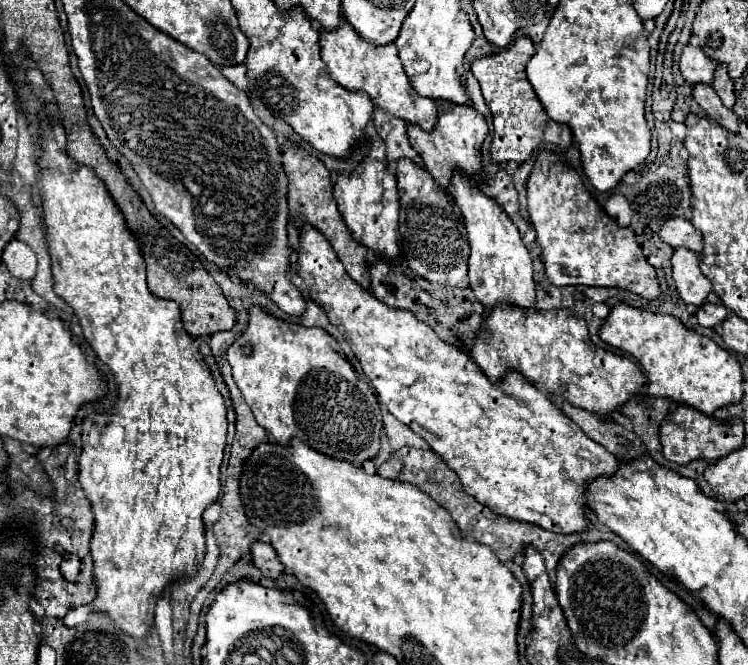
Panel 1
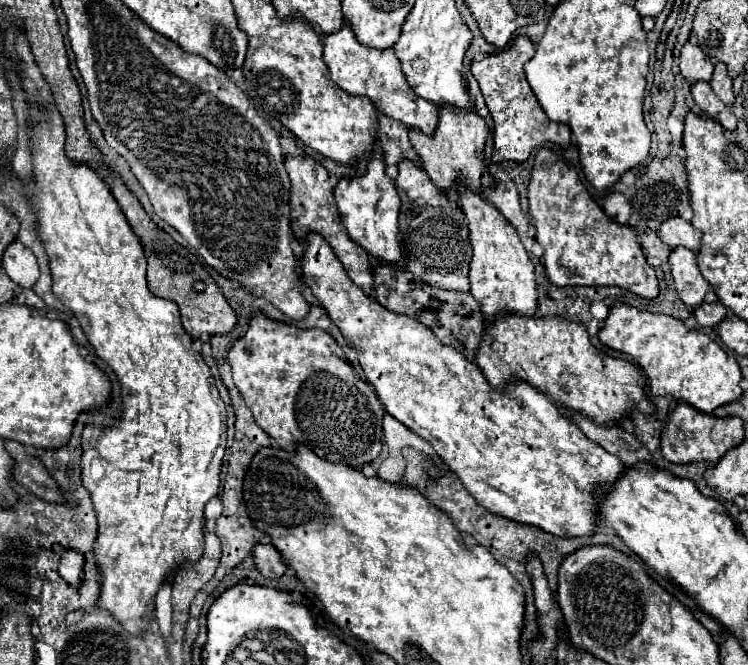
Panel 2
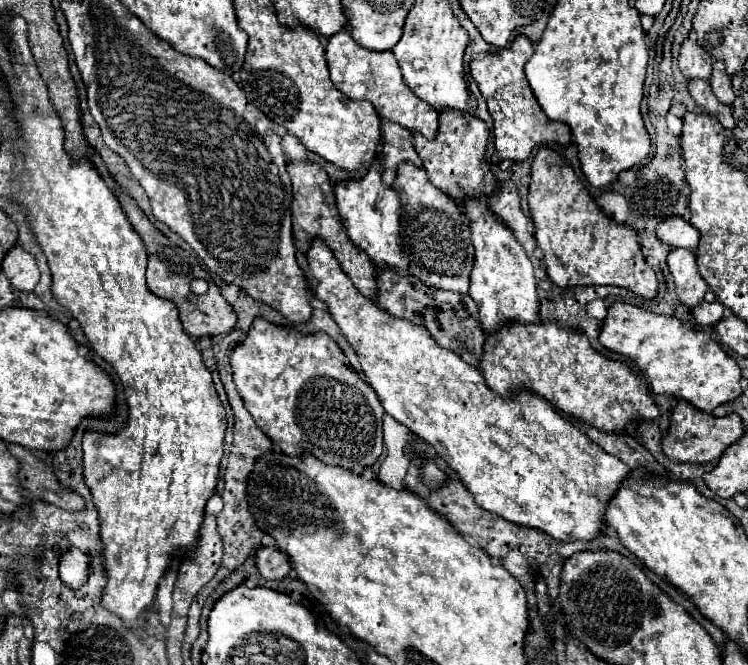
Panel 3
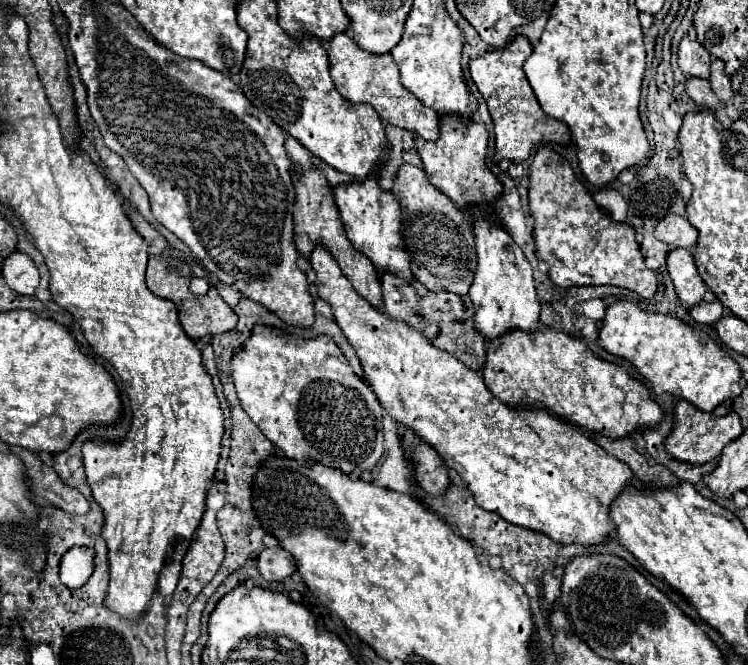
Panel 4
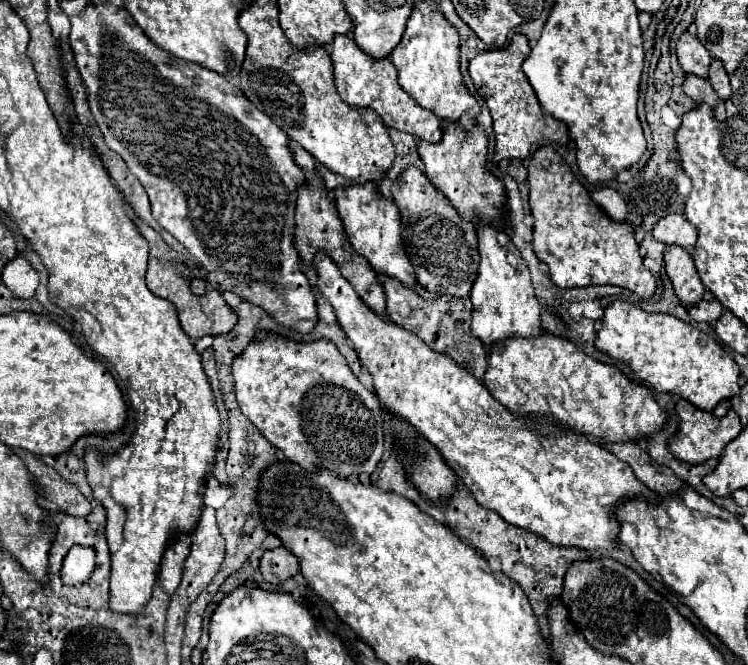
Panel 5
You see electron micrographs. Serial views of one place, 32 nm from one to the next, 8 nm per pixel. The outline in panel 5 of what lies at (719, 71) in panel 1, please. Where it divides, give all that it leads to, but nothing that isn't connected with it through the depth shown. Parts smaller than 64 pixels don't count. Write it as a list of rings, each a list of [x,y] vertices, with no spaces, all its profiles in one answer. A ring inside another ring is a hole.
[[[712,60],[710,64],[710,74],[708,74],[708,80],[712,84],[712,88],[716,90],[716,94],[722,98],[722,100],[728,100],[732,96],[732,88],[730,88],[730,78],[724,70],[724,64],[720,60]]]

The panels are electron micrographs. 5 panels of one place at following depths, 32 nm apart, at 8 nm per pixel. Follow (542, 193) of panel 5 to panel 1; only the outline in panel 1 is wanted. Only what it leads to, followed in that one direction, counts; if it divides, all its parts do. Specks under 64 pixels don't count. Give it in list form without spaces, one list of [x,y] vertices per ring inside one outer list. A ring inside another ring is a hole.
[[[540,150],[536,156],[536,164],[528,180],[528,214],[536,230],[536,240],[542,246],[542,262],[546,268],[546,276],[554,286],[576,286],[576,284],[608,286],[608,288],[616,286],[630,290],[646,300],[656,300],[660,296],[656,270],[648,264],[646,256],[642,254],[634,230],[618,226],[616,220],[612,220],[584,188],[578,172],[568,168],[550,150]]]

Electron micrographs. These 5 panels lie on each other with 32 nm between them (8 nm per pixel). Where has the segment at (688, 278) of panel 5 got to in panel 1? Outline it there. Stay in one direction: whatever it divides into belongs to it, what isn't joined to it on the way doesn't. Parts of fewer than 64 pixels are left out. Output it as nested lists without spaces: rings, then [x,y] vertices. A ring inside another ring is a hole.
[[[676,248],[672,254],[672,276],[676,290],[686,304],[702,306],[712,290],[710,280],[698,268],[698,254],[686,248]]]

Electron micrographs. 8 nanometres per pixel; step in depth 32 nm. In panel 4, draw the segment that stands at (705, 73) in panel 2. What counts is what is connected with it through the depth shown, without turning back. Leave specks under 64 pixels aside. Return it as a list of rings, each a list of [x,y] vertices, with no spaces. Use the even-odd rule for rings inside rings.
[[[688,34],[678,44],[678,66],[686,76],[708,78],[710,76],[710,54],[698,40],[692,40]]]

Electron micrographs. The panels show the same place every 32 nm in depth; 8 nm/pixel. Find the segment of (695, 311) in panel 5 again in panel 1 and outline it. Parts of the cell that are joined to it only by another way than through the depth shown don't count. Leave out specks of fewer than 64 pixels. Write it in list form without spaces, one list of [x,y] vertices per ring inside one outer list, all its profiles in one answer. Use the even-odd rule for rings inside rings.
[[[704,302],[698,310],[696,310],[696,320],[698,320],[698,324],[700,326],[704,326],[704,328],[714,328],[714,326],[718,326],[720,322],[724,322],[726,320],[726,308],[722,306],[722,304],[708,304],[708,302]]]

